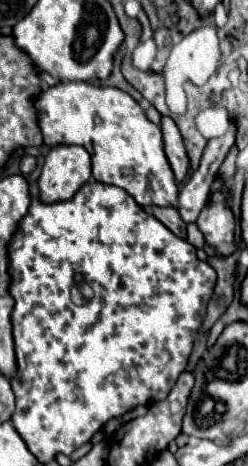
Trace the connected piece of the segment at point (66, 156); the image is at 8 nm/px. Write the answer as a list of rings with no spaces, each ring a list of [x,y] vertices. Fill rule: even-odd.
[[[54,146],[42,166],[38,180],[40,198],[44,202],[60,202],[72,198],[76,190],[90,178],[90,154],[82,146]]]

